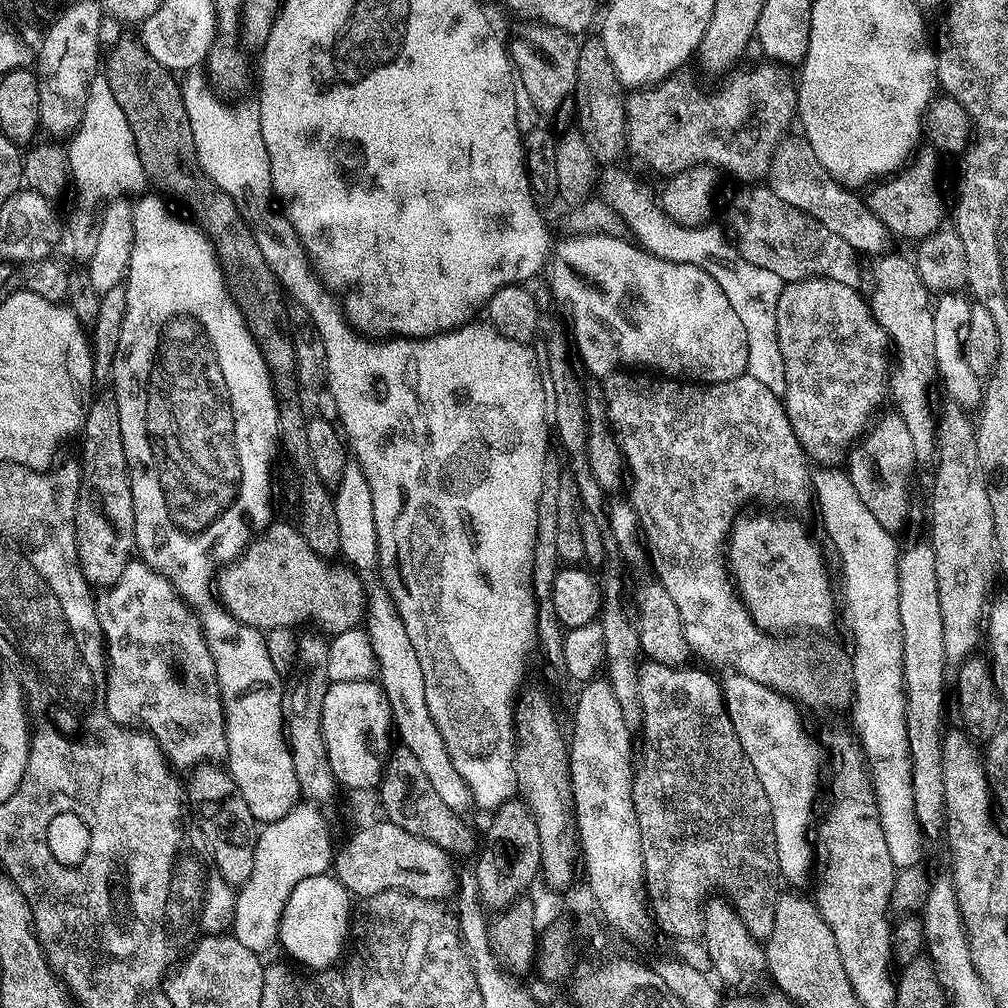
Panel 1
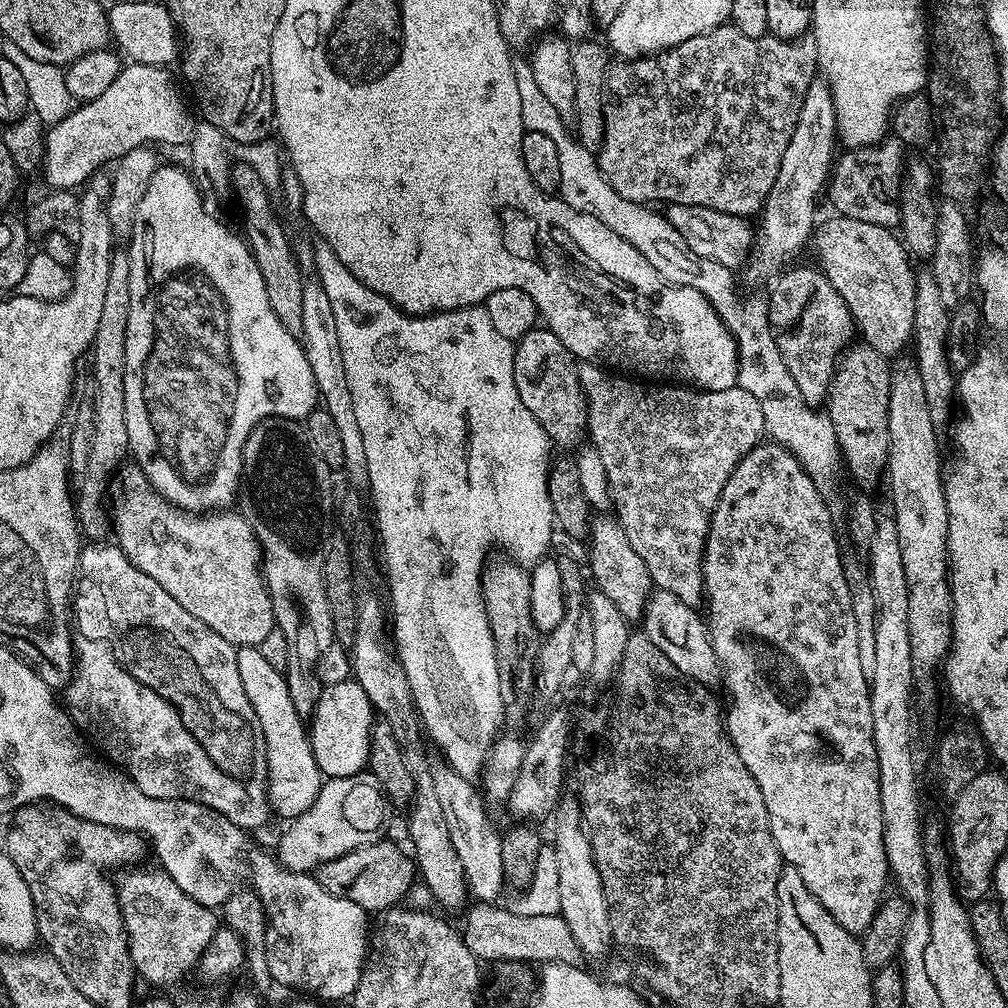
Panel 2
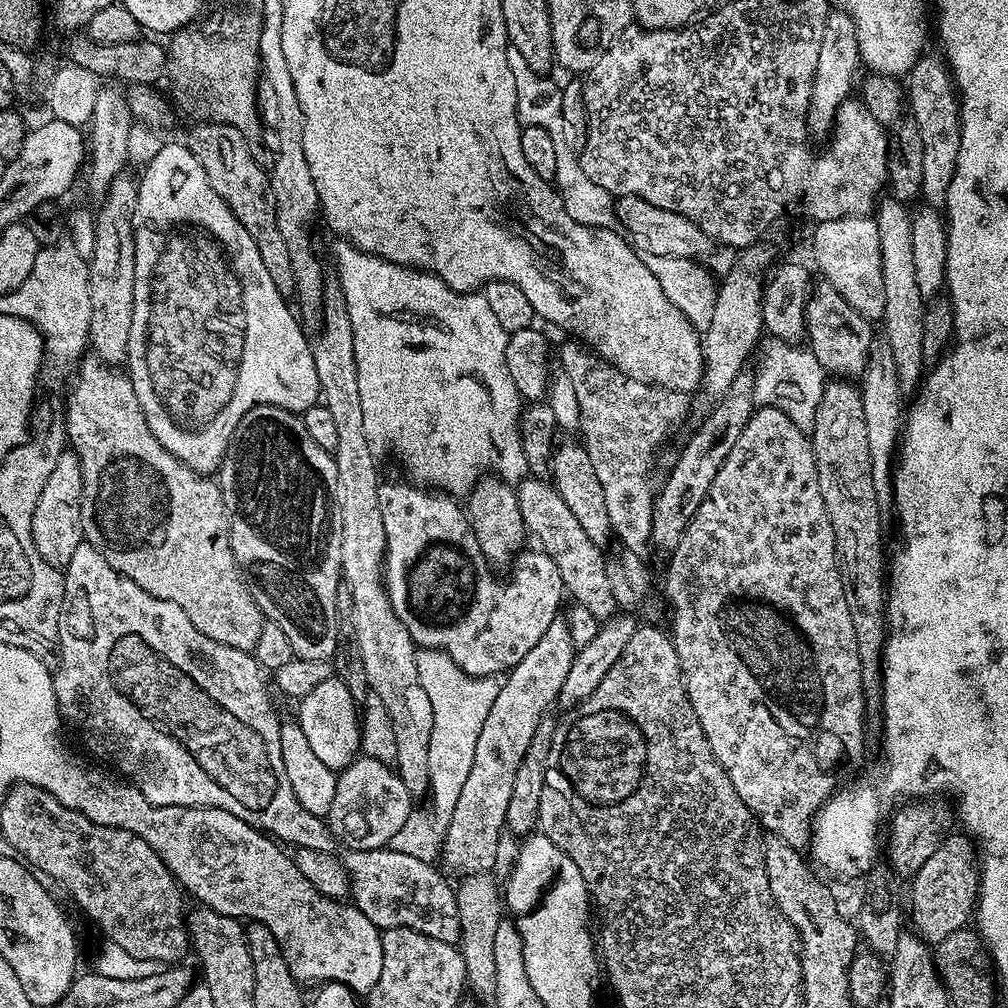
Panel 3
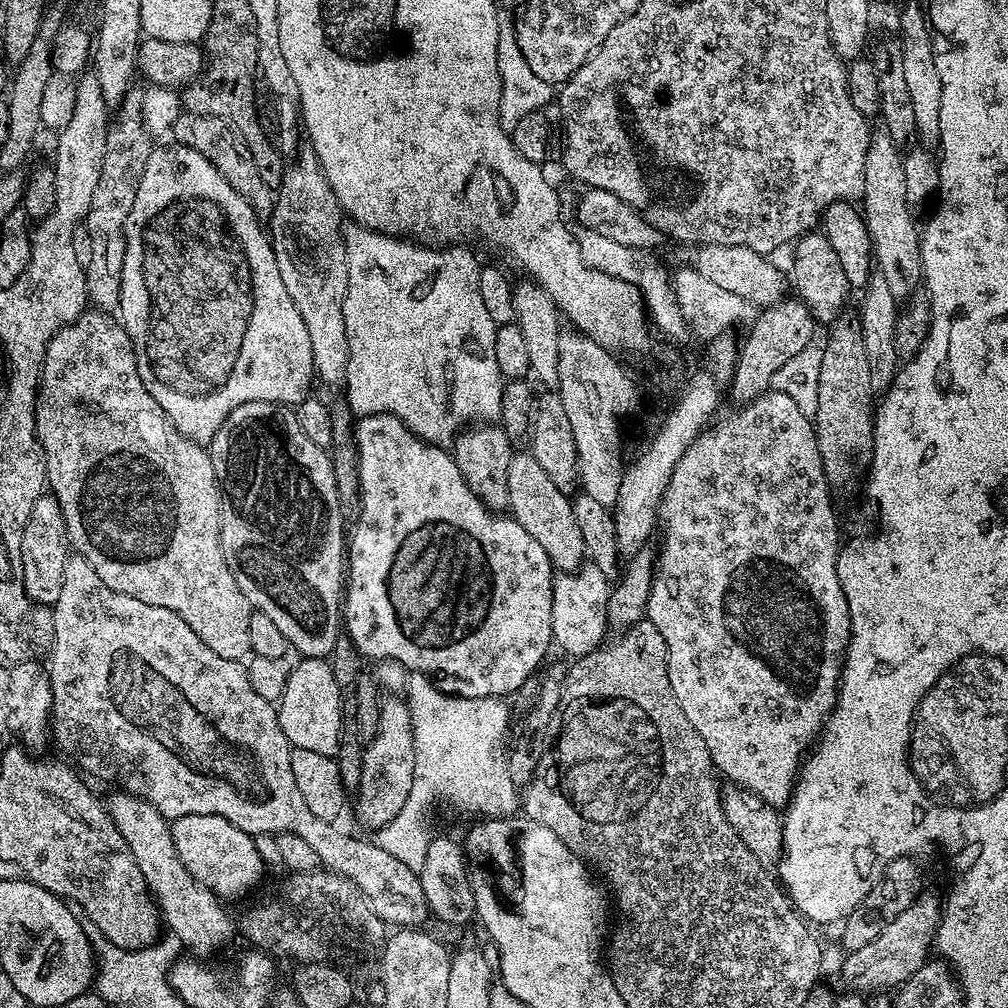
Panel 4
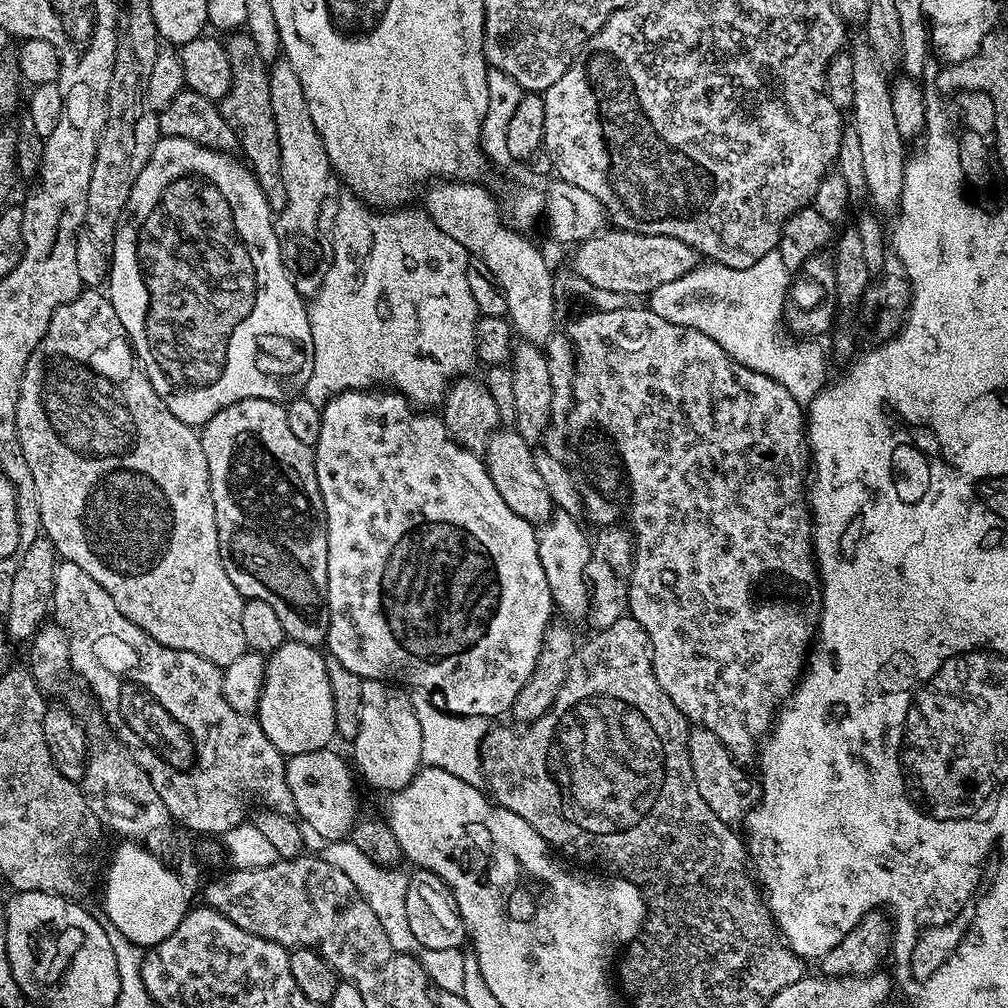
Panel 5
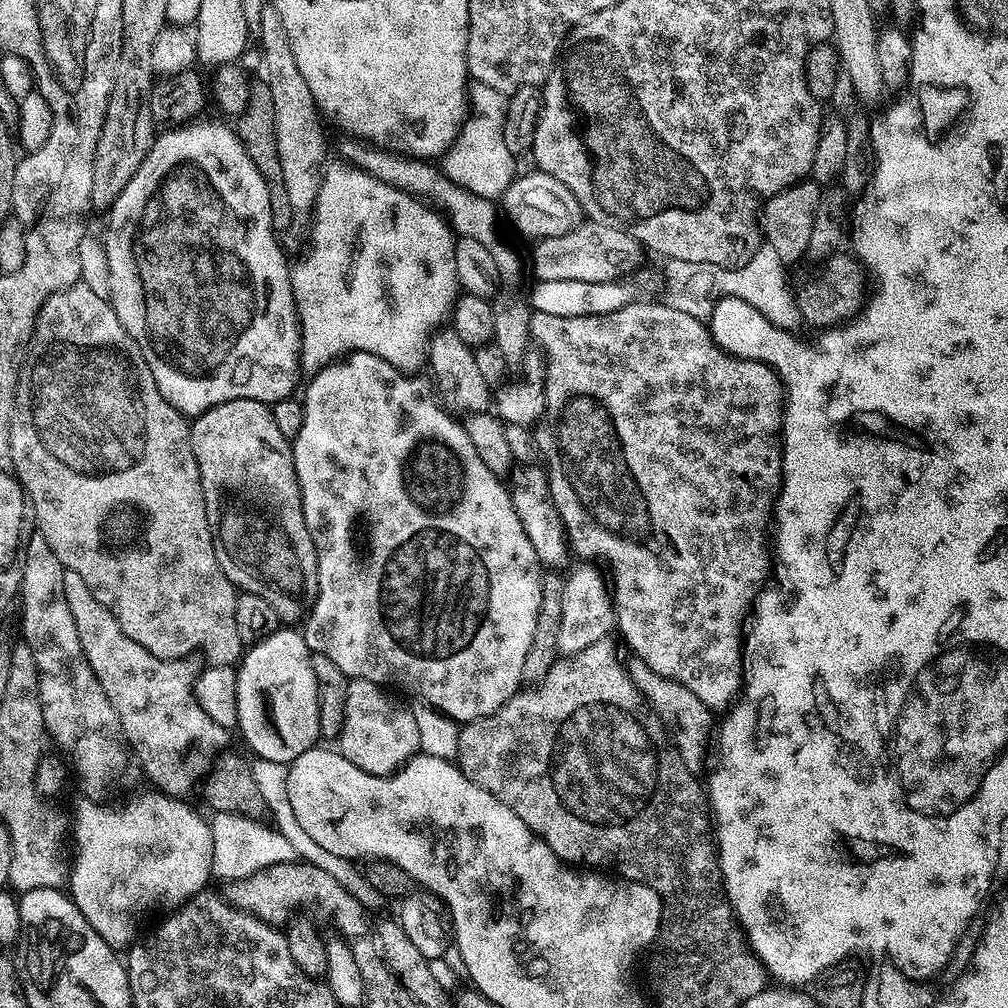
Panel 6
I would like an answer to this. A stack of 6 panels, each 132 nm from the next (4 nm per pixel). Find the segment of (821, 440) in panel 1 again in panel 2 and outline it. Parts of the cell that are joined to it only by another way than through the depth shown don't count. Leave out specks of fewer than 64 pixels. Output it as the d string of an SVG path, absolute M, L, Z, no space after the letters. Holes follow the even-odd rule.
M819 267L792 268L788 273L786 272L773 286L772 297L768 300L768 309L766 309L768 327L772 329L772 337L778 346L778 354L782 362L786 362L786 370L790 370L790 378L794 378L794 386L798 386L798 394L808 404L820 406L827 401L828 388L832 385L832 375L836 373L838 357L845 348L849 347L853 339L851 338L854 336L852 315L846 302L842 302L842 294L838 294L838 290L830 286L830 282Z

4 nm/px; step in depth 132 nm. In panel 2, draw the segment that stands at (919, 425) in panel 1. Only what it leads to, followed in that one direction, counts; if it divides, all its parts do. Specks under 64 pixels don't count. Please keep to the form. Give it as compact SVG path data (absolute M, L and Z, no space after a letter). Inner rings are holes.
M832 214L829 220L821 219L814 228L814 244L820 255L818 267L824 276L842 294L842 302L852 315L852 322L859 339L874 346L884 356L896 358L903 348L909 347L914 326L914 294L916 293L916 272L912 268L910 253L904 247L901 237L891 228L874 226L874 222L858 222L858 218L846 218Z

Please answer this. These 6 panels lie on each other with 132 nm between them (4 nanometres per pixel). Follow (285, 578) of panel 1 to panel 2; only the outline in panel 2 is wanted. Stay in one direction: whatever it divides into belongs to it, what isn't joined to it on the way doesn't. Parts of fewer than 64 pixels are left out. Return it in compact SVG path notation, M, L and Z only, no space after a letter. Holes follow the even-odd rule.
M128 462L116 469L110 481L110 528L114 533L115 543L126 554L126 558L130 558L130 562L134 562L134 566L138 566L138 570L142 570L144 574L150 574L150 578L154 578L154 582L158 582L158 586L162 586L162 590L166 590L170 594L170 598L174 598L174 602L178 602L178 606L182 606L182 610L190 610L190 614L194 614L194 618L198 618L203 624L210 626L210 630L222 634L222 638L226 638L226 642L230 642L233 646L259 646L262 638L266 638L266 634L270 634L270 630L276 627L276 615L268 597L268 588L264 585L260 544L256 540L254 530L245 522L239 511L217 510L207 514L197 514L175 508L169 500L162 498L162 494L158 494L158 490L154 490L154 486L146 478L146 474L139 464Z

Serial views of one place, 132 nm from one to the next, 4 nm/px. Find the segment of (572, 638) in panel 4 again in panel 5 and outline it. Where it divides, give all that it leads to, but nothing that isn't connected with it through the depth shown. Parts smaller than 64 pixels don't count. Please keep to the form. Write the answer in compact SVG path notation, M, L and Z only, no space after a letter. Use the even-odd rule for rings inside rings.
M553 511L548 520L539 525L536 541L538 558L542 561L542 570L546 570L546 582L550 585L550 594L555 611L569 622L584 620L590 607L588 580L584 577L586 562L590 562L592 541L589 533L580 529L580 520L570 513Z

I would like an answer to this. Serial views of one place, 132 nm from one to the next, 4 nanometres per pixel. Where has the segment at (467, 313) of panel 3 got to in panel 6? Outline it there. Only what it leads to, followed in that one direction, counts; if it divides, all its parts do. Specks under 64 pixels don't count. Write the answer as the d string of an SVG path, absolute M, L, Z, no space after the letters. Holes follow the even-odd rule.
M329 163L320 178L308 262L301 272L292 272L302 329L300 371L308 378L317 376L327 364L350 352L369 352L398 369L416 370L425 363L432 333L449 319L456 302L460 288L454 266L457 237L445 217L435 207L427 208L423 199L386 186L351 164L335 163Z

